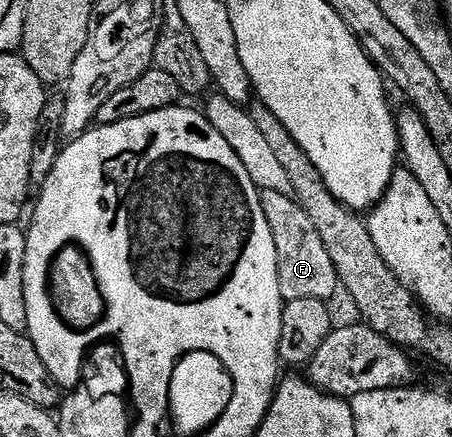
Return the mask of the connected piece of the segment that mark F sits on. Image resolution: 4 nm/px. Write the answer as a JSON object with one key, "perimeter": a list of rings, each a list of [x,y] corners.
{"perimeter":[[[267,191],[262,197],[262,212],[270,224],[274,236],[274,248],[278,252],[278,288],[285,296],[324,296],[328,286],[332,290],[341,289],[340,278],[336,275],[334,260],[318,236],[318,228],[306,216],[306,212],[292,194],[279,194],[278,191]]]}

